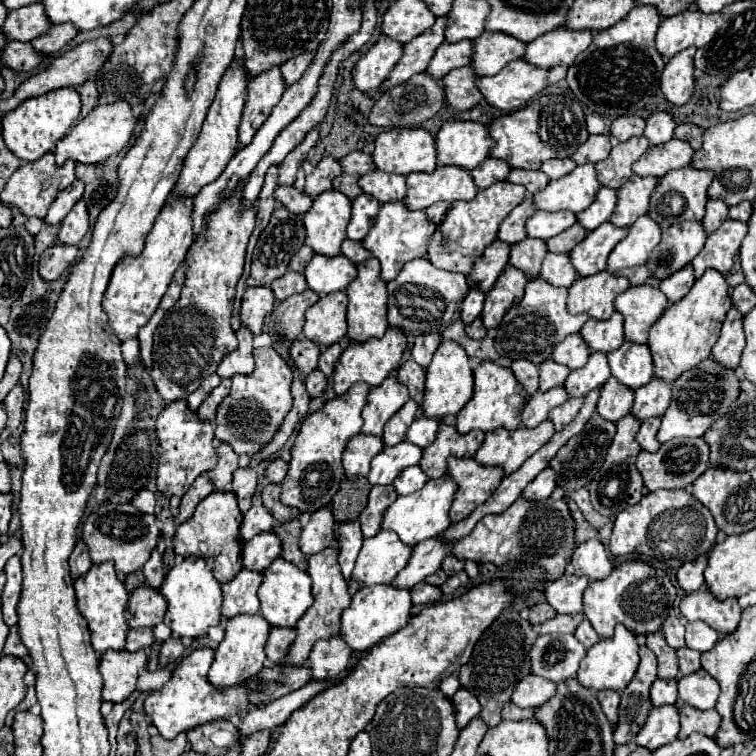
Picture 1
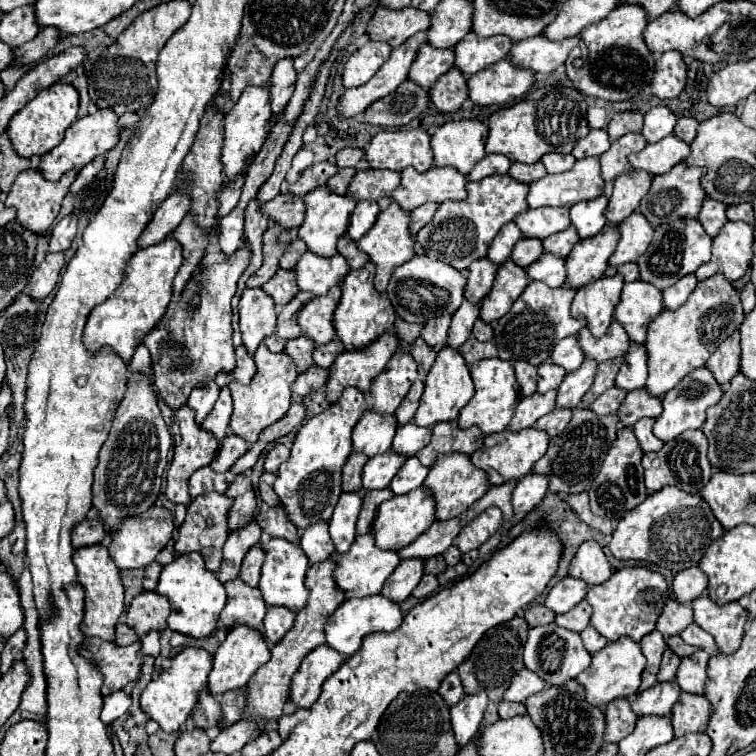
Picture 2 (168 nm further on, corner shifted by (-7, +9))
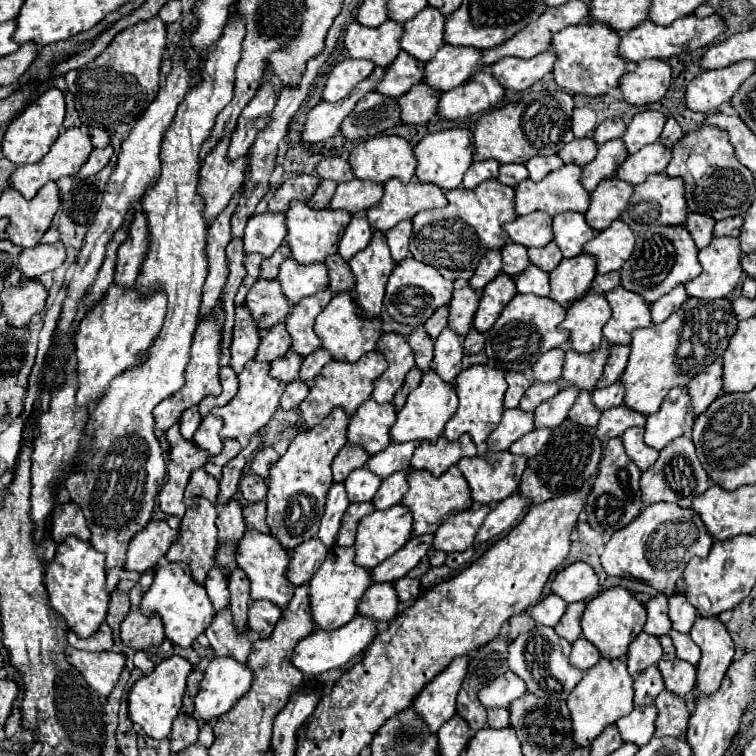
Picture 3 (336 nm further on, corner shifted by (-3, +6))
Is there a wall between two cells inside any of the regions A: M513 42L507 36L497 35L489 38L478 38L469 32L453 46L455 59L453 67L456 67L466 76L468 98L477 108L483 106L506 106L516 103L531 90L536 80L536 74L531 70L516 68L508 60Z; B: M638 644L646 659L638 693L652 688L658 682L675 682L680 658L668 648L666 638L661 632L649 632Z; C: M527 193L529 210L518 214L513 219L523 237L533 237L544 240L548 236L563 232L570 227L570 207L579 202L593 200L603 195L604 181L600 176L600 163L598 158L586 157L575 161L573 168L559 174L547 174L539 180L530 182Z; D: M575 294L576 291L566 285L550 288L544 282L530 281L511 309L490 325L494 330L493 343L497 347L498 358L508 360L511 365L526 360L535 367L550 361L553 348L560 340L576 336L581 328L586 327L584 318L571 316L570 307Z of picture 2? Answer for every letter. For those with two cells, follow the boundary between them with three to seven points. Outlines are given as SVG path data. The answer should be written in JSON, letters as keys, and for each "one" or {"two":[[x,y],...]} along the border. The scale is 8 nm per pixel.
{"A":{"two":[[507,59],[491,63],[482,70],[466,77]]},"B":{"two":[[667,646],[662,653],[659,669],[656,673],[657,682]]},"C":{"two":[[569,207],[545,205],[530,209]]},"D":"one"}

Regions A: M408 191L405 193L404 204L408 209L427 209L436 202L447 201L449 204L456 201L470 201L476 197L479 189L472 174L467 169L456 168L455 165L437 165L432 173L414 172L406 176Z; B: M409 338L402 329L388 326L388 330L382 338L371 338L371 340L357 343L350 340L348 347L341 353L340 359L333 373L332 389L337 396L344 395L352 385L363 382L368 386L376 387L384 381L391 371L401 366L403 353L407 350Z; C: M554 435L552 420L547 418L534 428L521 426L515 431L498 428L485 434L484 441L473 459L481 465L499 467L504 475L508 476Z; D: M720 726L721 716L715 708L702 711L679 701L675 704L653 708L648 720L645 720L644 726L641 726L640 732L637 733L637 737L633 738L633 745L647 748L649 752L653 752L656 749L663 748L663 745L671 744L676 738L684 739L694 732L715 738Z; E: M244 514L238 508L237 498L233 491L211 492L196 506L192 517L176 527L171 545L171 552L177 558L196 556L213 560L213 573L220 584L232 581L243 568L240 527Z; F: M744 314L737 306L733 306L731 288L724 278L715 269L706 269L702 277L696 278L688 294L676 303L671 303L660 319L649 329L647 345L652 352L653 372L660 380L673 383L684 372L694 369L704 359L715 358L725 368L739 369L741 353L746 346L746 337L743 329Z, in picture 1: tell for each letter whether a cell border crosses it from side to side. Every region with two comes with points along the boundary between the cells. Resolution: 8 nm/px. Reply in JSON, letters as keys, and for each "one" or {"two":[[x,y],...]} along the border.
{"A":"one","B":"one","C":"one","D":{"two":[[682,703],[678,714],[680,726],[677,737]]},"E":"one","F":{"two":[[732,305],[727,310],[721,324],[720,332],[711,349],[711,356]]}}

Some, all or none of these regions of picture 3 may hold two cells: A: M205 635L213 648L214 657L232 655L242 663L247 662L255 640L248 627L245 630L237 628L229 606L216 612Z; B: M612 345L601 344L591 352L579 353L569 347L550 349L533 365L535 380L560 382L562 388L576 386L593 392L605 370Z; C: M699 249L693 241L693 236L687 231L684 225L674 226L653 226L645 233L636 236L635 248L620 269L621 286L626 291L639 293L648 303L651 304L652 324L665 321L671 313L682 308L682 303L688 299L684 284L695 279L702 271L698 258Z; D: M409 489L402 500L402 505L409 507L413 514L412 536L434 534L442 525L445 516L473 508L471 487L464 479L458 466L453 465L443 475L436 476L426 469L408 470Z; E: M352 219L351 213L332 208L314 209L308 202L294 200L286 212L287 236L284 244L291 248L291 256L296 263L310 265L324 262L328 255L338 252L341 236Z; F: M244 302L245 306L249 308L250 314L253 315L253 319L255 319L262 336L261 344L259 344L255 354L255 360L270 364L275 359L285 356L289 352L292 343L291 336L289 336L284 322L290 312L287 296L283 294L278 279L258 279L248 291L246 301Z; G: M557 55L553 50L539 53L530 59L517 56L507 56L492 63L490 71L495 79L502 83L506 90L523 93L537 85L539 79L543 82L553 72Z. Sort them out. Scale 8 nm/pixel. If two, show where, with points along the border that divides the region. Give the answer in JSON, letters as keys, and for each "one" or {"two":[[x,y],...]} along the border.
{"A":"one","B":{"two":[[565,348],[563,365],[561,382]]},"C":{"two":[[683,284],[679,283],[674,286],[651,304]]},"D":"one","E":"one","F":{"two":[[283,322],[276,322],[261,333]]},"G":"one"}

